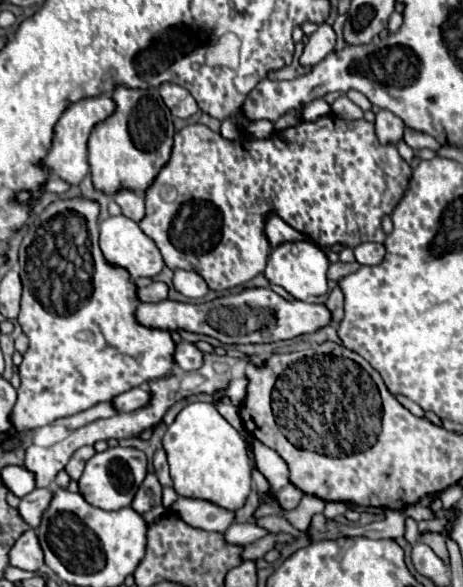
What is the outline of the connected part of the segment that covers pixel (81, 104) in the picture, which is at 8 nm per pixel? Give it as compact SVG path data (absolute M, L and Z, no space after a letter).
M109 95L81 99L81 101L73 103L71 107L67 107L63 117L59 117L59 121L55 125L55 135L53 135L53 143L49 147L49 153L39 161L41 169L45 169L51 177L63 179L69 185L79 185L83 181L83 177L89 173L87 160L89 133L95 127L95 123L103 121L113 111L115 111L115 103L113 103L113 99Z

